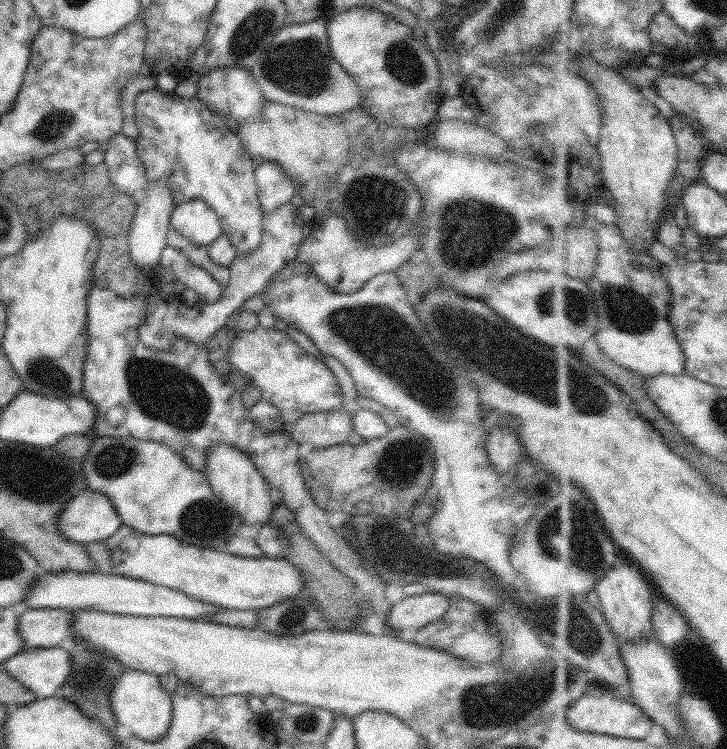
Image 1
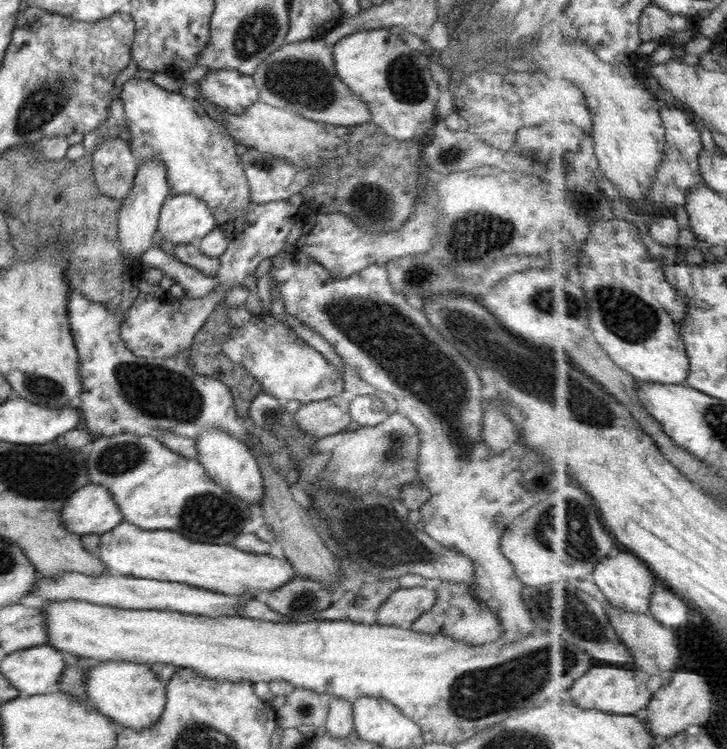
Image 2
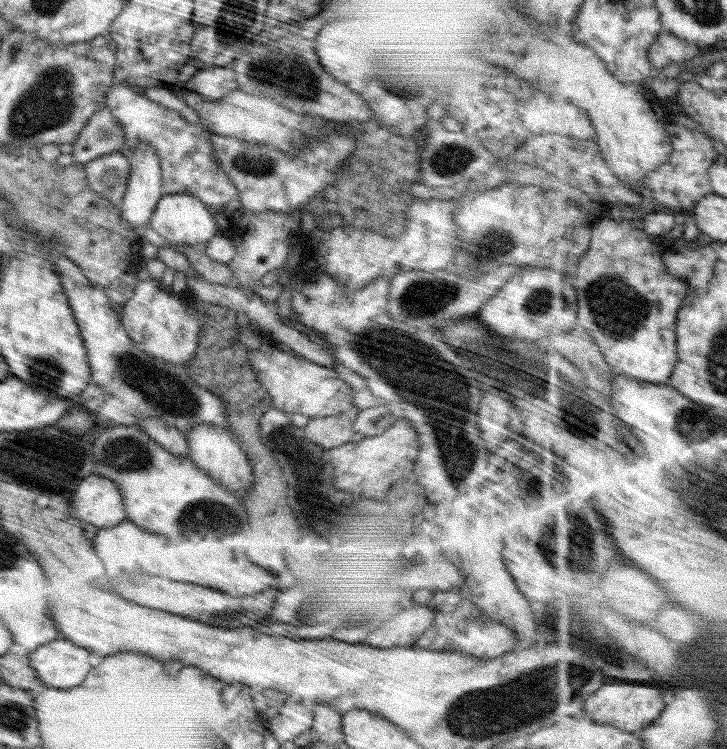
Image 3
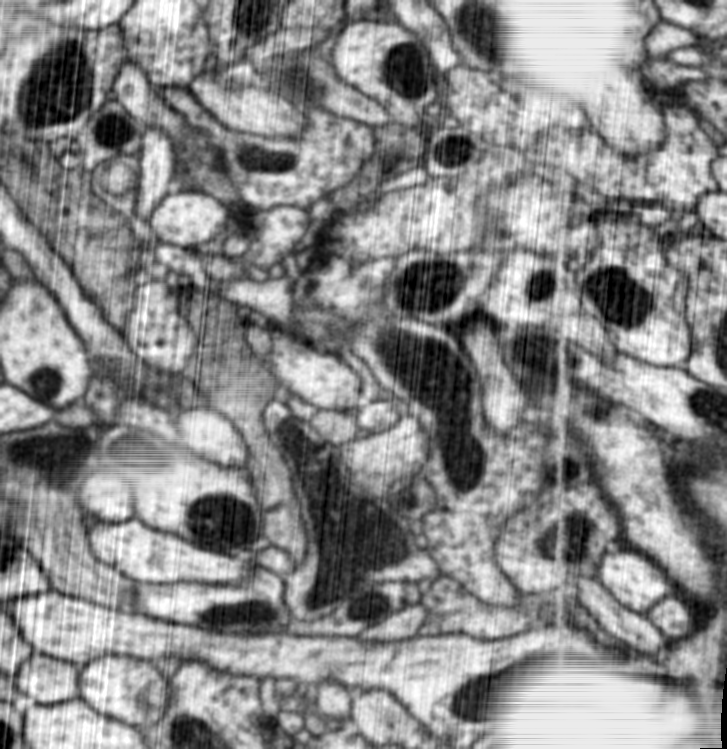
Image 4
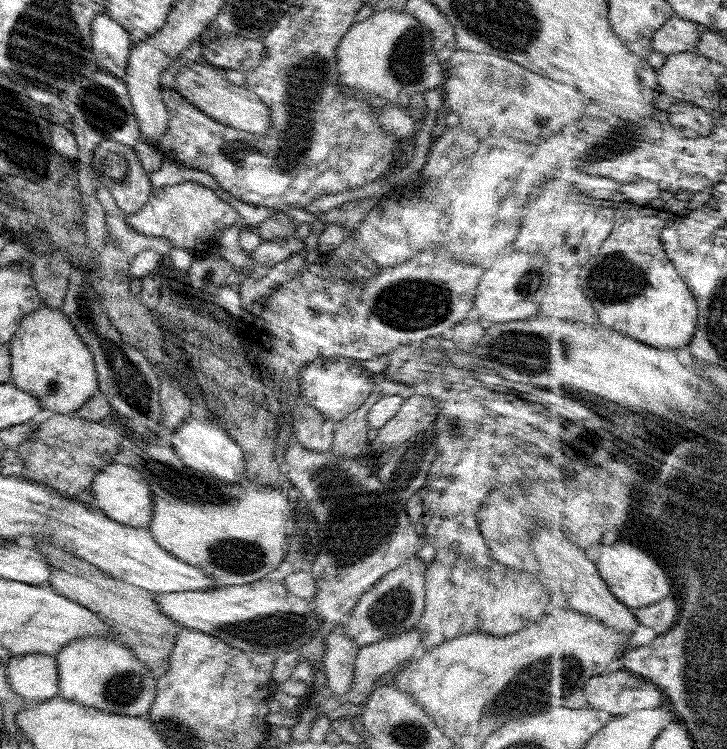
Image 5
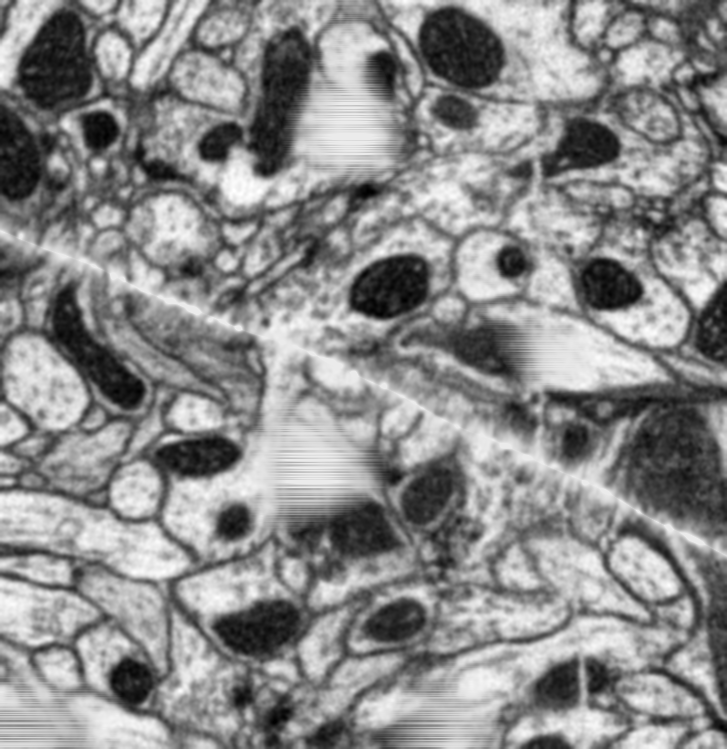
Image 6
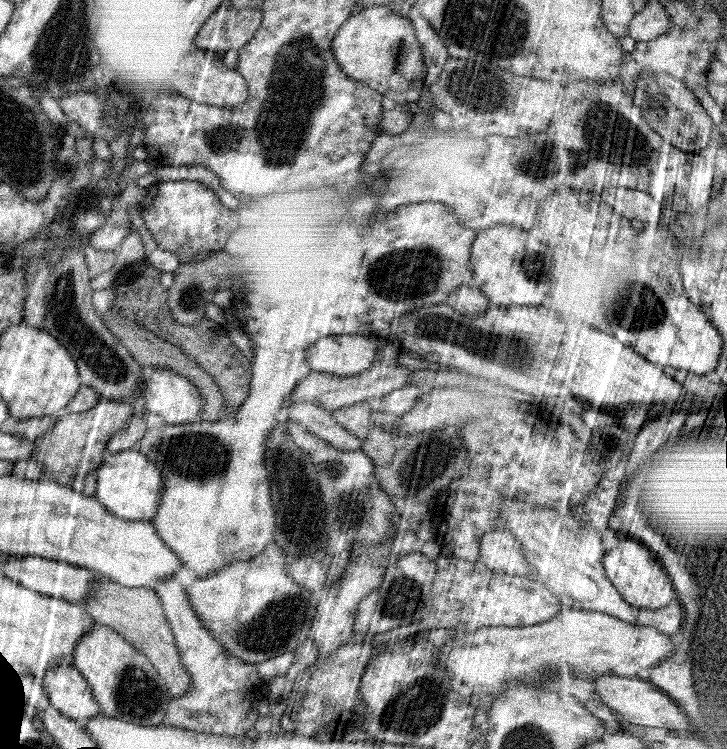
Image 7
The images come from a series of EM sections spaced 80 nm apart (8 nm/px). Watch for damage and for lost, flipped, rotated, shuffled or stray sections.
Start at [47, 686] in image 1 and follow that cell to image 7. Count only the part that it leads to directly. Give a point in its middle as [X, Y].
[68, 692]

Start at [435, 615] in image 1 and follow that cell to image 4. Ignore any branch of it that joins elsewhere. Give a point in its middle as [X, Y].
[404, 624]

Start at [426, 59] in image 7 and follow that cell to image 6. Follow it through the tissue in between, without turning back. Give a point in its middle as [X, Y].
[414, 80]

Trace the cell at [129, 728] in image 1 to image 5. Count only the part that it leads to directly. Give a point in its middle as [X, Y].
[98, 673]

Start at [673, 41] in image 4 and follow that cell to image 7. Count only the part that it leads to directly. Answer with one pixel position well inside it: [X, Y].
[653, 22]

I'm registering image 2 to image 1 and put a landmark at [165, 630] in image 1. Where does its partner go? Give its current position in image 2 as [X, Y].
[160, 623]

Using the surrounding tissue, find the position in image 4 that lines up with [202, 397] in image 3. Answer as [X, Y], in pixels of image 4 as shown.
[203, 390]

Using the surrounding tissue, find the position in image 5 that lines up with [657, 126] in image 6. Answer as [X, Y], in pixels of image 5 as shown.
[693, 128]

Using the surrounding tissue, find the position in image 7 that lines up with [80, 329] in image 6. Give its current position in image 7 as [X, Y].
[76, 313]

